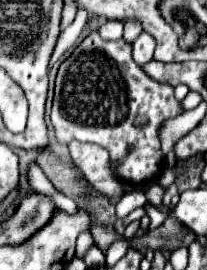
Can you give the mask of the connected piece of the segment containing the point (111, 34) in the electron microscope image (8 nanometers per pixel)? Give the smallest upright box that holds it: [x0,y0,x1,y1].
[100,20,122,40]

